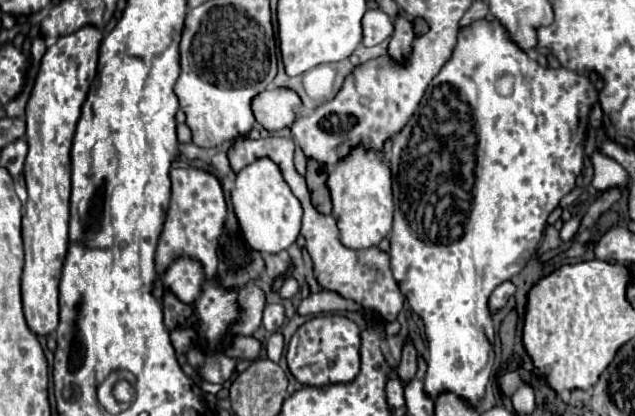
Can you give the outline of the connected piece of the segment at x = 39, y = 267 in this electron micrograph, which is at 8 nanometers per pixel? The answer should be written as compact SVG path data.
M85 25L81 27L79 31L71 33L71 35L63 35L57 39L55 45L51 45L47 49L47 53L43 55L41 59L41 67L39 67L39 73L37 73L37 79L35 79L35 87L31 91L31 97L27 101L27 111L25 111L25 117L29 113L29 119L27 119L27 145L29 145L29 153L27 153L27 161L25 161L25 181L27 181L27 193L29 193L29 201L27 201L27 209L25 209L25 215L23 215L23 245L25 245L25 267L23 267L23 279L21 279L21 293L23 293L23 309L25 309L25 319L31 327L31 331L35 331L37 335L49 335L57 323L59 323L59 279L61 279L61 267L63 267L63 261L65 261L65 255L67 255L67 227L69 227L69 197L71 197L71 141L73 141L73 133L75 133L75 125L77 125L77 119L81 115L81 105L89 93L89 87L91 87L91 81L95 79L95 73L97 73L97 57L99 57L99 45L103 41L103 31L95 25Z

